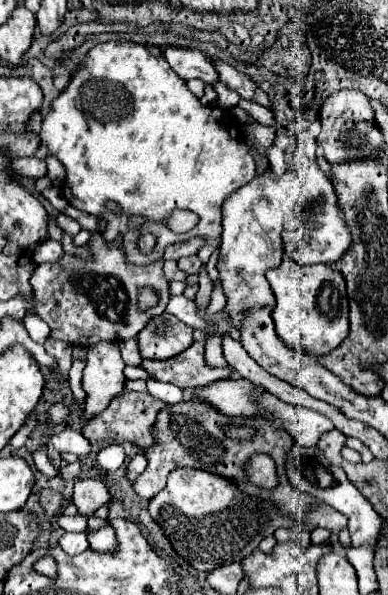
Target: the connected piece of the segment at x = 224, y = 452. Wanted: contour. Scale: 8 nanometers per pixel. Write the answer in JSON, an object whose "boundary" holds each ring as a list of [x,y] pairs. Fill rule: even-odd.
{"boundary":[[[197,397],[191,399],[191,401],[183,401],[183,403],[177,403],[177,405],[167,405],[165,409],[161,409],[161,413],[157,415],[157,421],[153,425],[153,437],[157,437],[157,445],[153,445],[153,449],[143,449],[141,451],[147,459],[147,469],[133,483],[135,493],[141,493],[141,497],[145,497],[149,501],[153,495],[157,495],[165,487],[167,475],[173,469],[193,467],[193,469],[201,469],[201,471],[207,471],[207,473],[213,473],[213,475],[219,475],[219,477],[225,477],[225,479],[233,481],[237,485],[237,489],[247,493],[247,495],[256,496],[259,499],[265,499],[265,501],[271,501],[271,495],[273,495],[271,503],[287,515],[305,517],[305,515],[309,515],[311,507],[323,505],[317,497],[307,493],[299,493],[299,491],[293,489],[293,485],[289,485],[289,479],[287,479],[287,473],[285,473],[285,461],[287,461],[289,449],[293,447],[293,439],[283,427],[277,427],[271,419],[261,417],[261,415],[239,417],[239,421],[235,421],[235,423],[255,427],[257,435],[255,435],[253,441],[231,441],[221,431],[221,427],[225,423],[233,423],[229,415],[221,415],[221,411],[211,409],[211,405],[207,401],[197,399]],[[253,453],[273,455],[273,459],[279,467],[279,477],[281,477],[281,483],[275,491],[267,491],[247,483],[245,473],[243,473],[243,465]]]}

